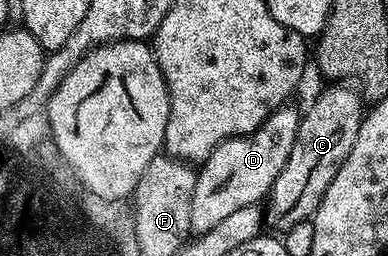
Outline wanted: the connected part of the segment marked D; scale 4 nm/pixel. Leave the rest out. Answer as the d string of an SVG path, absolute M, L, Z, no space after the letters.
M292 107L277 108L262 122L260 128L222 142L199 165L190 212L193 233L214 230L214 226L225 221L230 214L242 210L242 206L260 204L271 192L278 174L282 174L286 166L286 158L290 158L290 150L294 150L302 112Z

